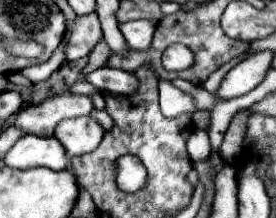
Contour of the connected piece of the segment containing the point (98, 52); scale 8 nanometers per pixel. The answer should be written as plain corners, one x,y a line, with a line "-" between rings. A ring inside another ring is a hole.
100,41
100,43
94,47
94,51
90,53
90,57
88,57
88,65
86,65
86,67
82,69
82,73
80,73
80,81
86,81
88,73
92,73
92,71
104,67
110,55
112,55
112,51
110,51
110,47
106,45
106,41

